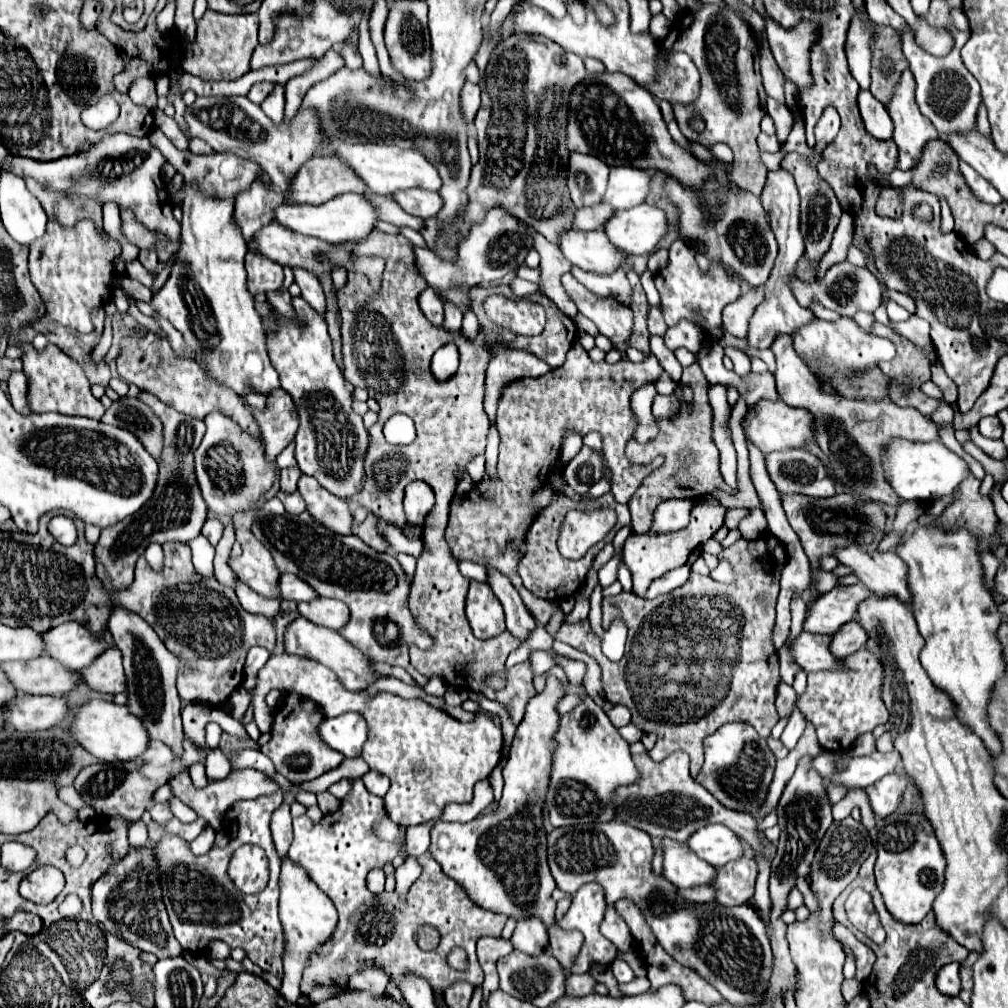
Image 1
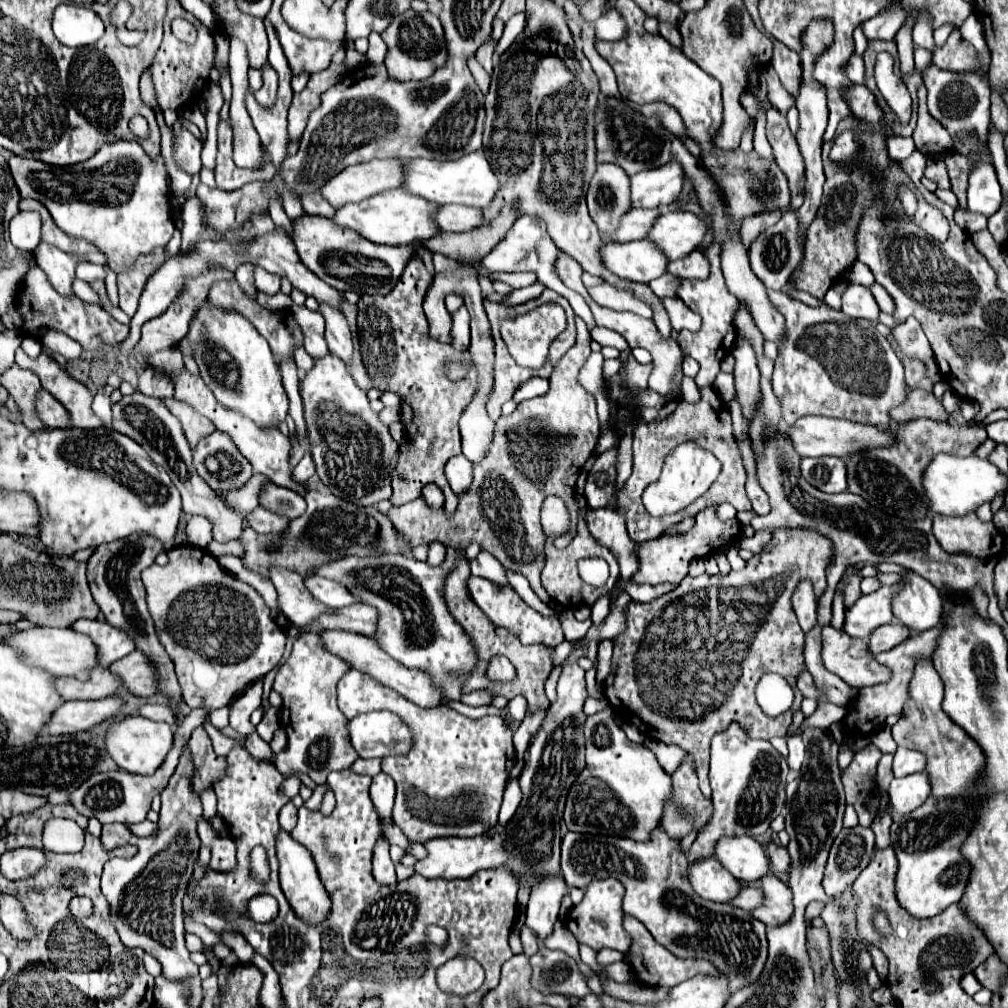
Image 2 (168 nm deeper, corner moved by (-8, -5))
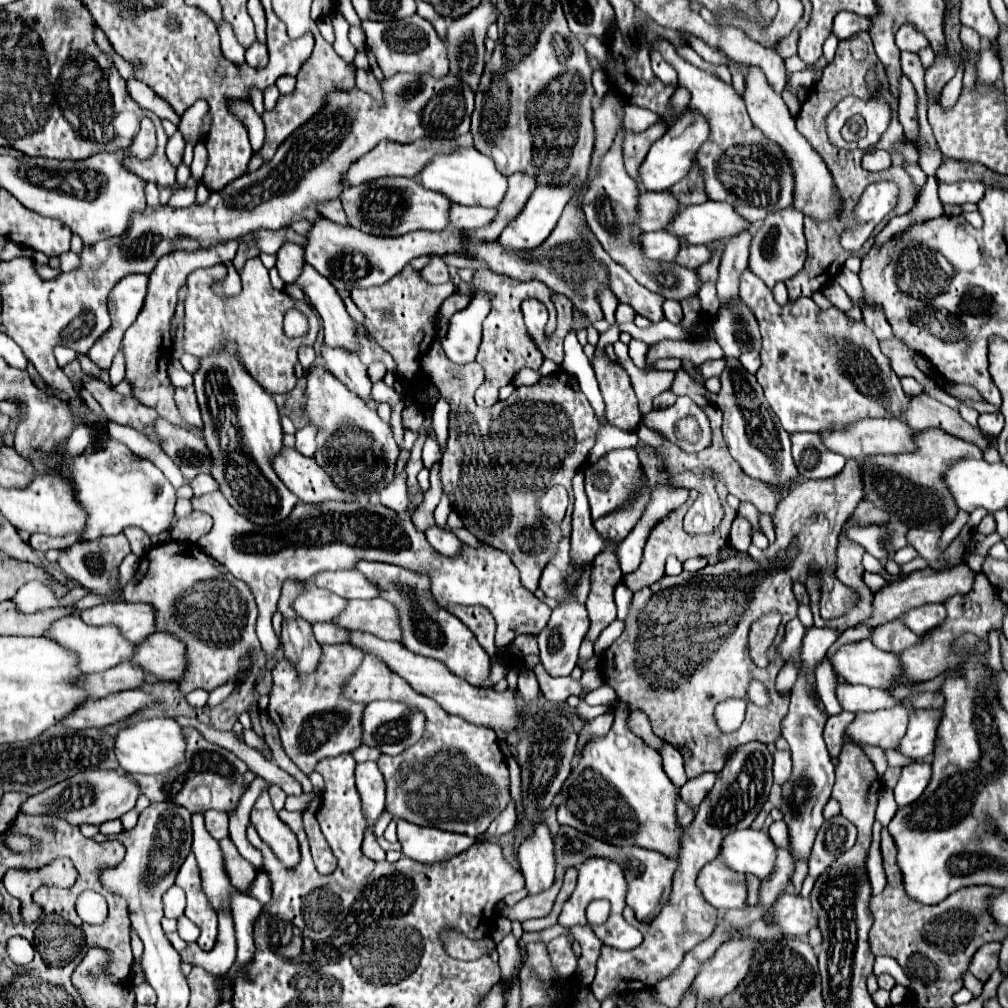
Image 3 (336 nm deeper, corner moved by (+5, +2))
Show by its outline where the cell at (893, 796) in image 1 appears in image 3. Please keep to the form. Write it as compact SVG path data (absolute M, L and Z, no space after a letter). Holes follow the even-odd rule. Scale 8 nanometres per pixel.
M928 761L904 767L904 771L894 787L894 797L896 797L898 807L906 807L906 805L914 803L928 787L930 777L932 777L932 767Z

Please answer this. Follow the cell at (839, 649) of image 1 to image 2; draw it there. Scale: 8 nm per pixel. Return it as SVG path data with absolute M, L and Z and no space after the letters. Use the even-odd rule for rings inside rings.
M891 622L885 626L879 626L869 636L869 652L879 654L885 650L891 650L893 646L905 642L909 638L909 628L901 622Z

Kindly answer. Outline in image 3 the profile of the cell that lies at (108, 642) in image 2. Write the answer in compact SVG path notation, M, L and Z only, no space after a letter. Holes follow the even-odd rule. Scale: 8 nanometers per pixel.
M124 599L116 603L104 603L90 609L84 609L80 613L84 623L88 625L104 625L104 623L116 623L132 643L142 643L146 637L156 633L156 619L154 619L154 607L148 603L128 603Z

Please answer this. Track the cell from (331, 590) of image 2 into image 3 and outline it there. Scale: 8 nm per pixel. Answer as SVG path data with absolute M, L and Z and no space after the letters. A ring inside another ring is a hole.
M324 571L316 575L314 583L316 587L324 587L344 599L374 599L380 595L378 587L360 571Z

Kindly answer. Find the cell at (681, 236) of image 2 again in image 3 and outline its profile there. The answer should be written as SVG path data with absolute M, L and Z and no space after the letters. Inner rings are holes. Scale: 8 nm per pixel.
M706 201L702 205L680 207L672 223L666 227L678 239L686 237L688 243L716 243L728 241L730 237L740 235L742 231L754 231L756 223L742 219L730 203Z

